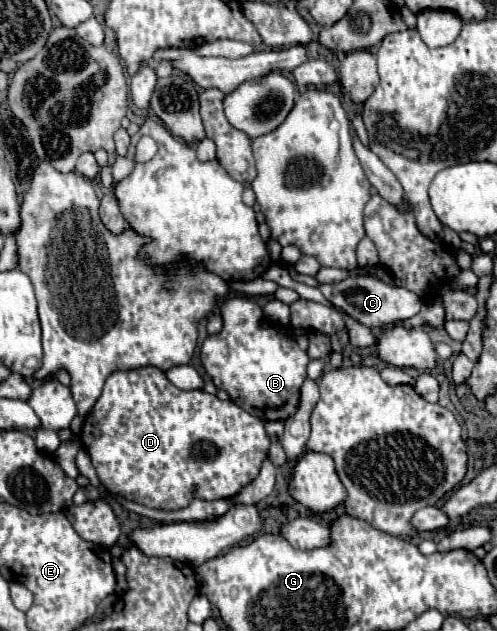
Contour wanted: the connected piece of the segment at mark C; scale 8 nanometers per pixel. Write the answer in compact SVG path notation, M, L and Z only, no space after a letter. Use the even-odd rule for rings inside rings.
M282 261L280 265L288 269L288 273L290 273L290 277L294 281L318 287L328 301L332 301L338 309L342 309L344 313L348 313L350 317L354 317L356 321L360 321L368 329L384 329L388 325L396 325L396 323L404 321L404 319L408 319L408 317L414 317L420 311L420 307L422 307L422 299L416 293L412 293L412 291L408 291L404 287L388 285L388 283L376 279L376 277L348 277L348 279L344 279L340 283L330 283L328 285L328 283L320 283L312 275L298 273L286 261Z

